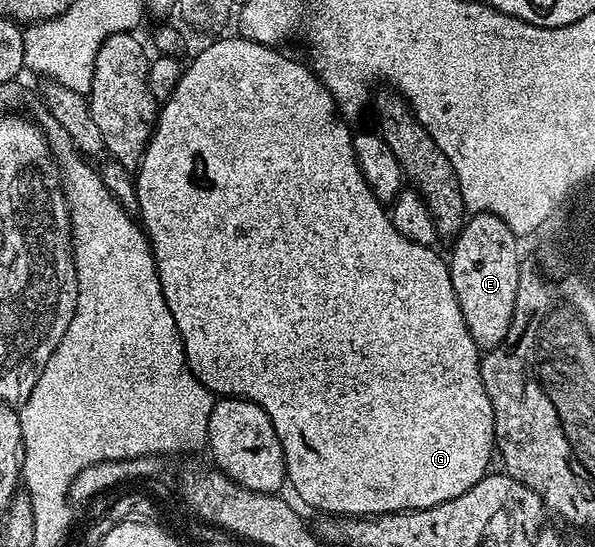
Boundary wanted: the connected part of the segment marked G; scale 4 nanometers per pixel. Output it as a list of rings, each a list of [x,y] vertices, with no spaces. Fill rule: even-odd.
[[[230,34],[225,38],[214,38],[198,55],[195,55],[182,70],[182,77],[172,90],[172,94],[161,105],[157,121],[154,125],[154,133],[146,147],[146,153],[142,156],[142,163],[136,169],[138,175],[138,212],[140,223],[146,233],[146,239],[150,242],[150,249],[154,255],[154,265],[160,278],[160,290],[164,294],[164,302],[168,302],[168,310],[172,310],[172,318],[178,327],[178,333],[184,346],[186,364],[192,370],[192,374],[205,388],[222,398],[242,398],[251,400],[256,406],[260,406],[268,414],[276,434],[280,438],[280,446],[284,450],[284,462],[286,463],[286,480],[294,487],[294,492],[310,508],[319,508],[322,514],[333,514],[338,518],[373,518],[384,516],[391,512],[409,512],[411,508],[431,508],[440,502],[448,502],[460,498],[476,482],[480,482],[491,471],[490,455],[496,452],[494,438],[494,415],[492,414],[492,402],[488,398],[488,390],[484,390],[482,381],[482,362],[477,350],[477,342],[469,333],[465,325],[464,316],[460,310],[460,302],[456,298],[456,292],[452,286],[449,263],[431,245],[418,245],[400,234],[400,230],[393,225],[391,213],[387,205],[380,203],[376,194],[370,188],[370,183],[364,178],[364,174],[358,165],[358,159],[354,153],[354,136],[345,119],[340,115],[338,102],[333,94],[322,85],[321,80],[305,63],[293,60],[290,56],[278,52],[277,47],[260,42],[247,40],[241,34]]]

